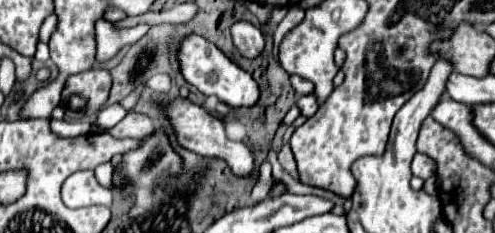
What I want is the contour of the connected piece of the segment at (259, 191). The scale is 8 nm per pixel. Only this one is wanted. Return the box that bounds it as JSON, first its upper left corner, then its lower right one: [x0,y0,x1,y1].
[251,159,273,203]

